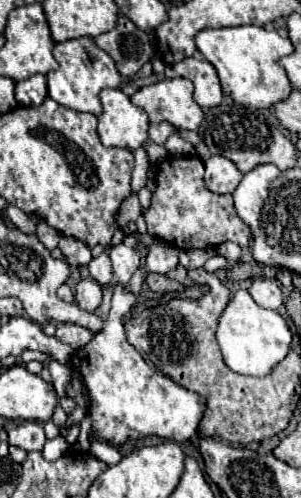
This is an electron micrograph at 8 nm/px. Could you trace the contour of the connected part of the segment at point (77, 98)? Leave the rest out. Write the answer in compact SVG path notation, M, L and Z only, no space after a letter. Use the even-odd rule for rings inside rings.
M78 37L78 39L56 43L52 55L58 61L60 69L56 73L46 75L48 95L64 107L70 107L74 111L90 111L98 117L102 113L98 93L106 87L112 87L112 89L120 87L120 73L112 57L102 49L98 49L92 37Z

